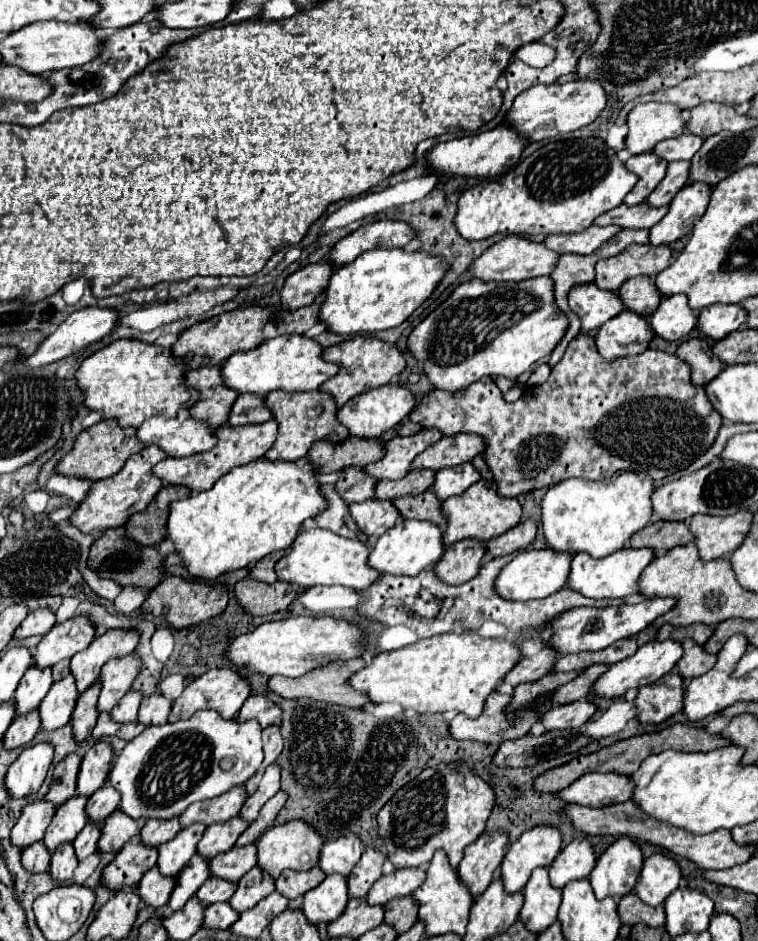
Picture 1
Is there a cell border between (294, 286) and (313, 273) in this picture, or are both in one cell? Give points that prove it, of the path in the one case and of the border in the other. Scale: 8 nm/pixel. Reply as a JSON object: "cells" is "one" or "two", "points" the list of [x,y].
{"cells":"one","points":[[303,273]]}

